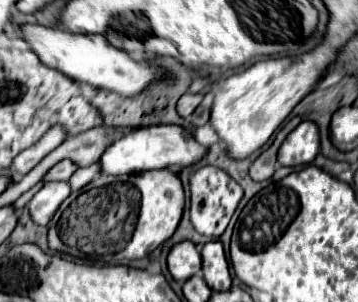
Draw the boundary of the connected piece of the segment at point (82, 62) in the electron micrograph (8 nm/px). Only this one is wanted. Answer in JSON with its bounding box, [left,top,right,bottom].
[19,23,163,97]

